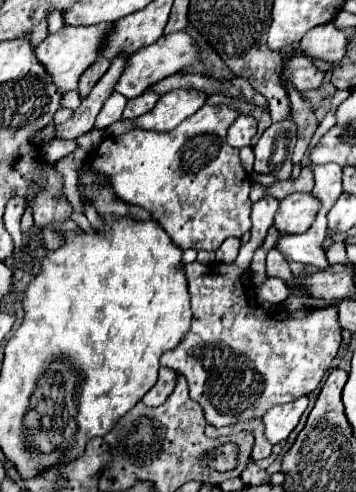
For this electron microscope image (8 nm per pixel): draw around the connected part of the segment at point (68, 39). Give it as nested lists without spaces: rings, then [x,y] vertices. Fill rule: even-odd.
[[[95,24],[95,26],[65,26],[61,28],[57,34],[49,34],[41,46],[35,48],[35,56],[37,60],[45,66],[45,70],[49,70],[53,82],[57,82],[57,88],[61,90],[61,94],[69,92],[69,90],[77,90],[77,82],[79,76],[95,62],[95,58],[99,56],[99,48],[109,32],[109,24]]]

